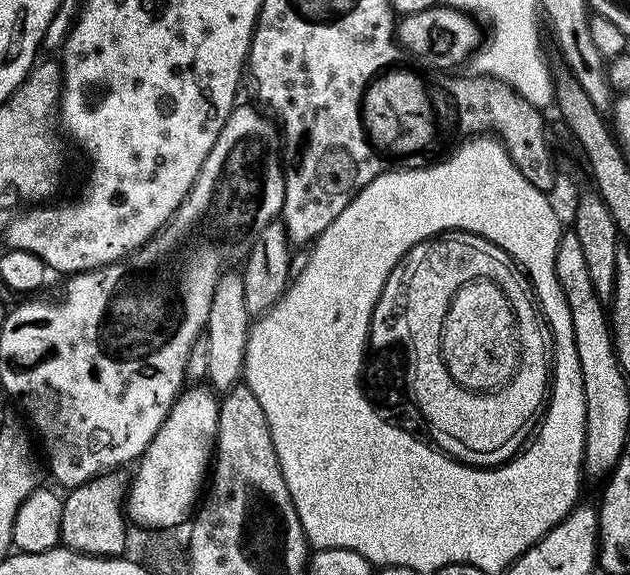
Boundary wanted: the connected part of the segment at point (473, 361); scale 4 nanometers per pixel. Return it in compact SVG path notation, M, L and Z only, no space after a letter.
M485 279L461 285L442 324L442 358L452 379L475 391L500 389L514 376L519 352L514 309L503 289Z

